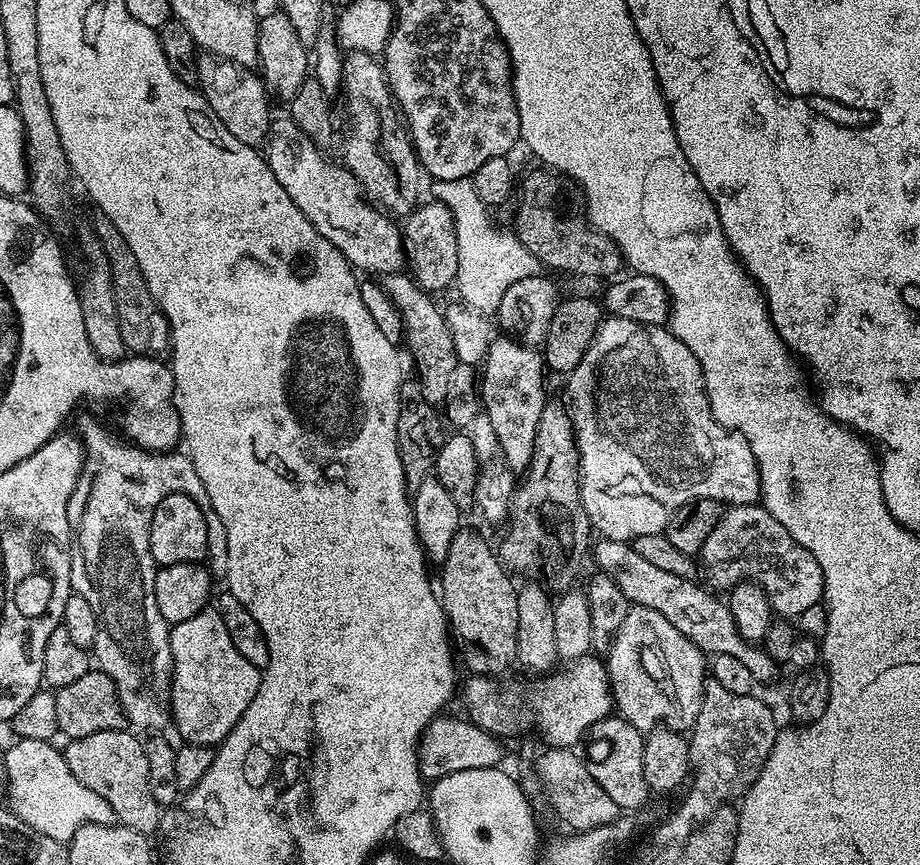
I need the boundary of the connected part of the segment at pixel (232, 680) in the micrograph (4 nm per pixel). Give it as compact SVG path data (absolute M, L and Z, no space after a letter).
M205 610L186 618L186 622L171 625L166 643L170 646L172 663L170 679L170 720L176 723L181 741L189 744L219 746L234 730L238 718L246 714L246 706L258 694L261 669L250 666L234 647L230 633L219 611Z

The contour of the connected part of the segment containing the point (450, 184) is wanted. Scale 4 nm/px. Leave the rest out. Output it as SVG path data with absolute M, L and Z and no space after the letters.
M471 179L432 180L431 199L442 202L454 218L454 230L458 242L458 274L455 287L460 288L459 299L475 312L496 314L500 311L502 294L522 278L535 276L541 271L539 260L522 246L515 231L491 228L488 225L489 209L478 198Z

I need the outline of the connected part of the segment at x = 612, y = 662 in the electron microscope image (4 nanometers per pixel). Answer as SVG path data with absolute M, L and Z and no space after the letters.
M629 607L609 645L606 665L613 703L621 719L643 732L660 725L681 734L691 731L704 697L708 660L662 614L649 607Z

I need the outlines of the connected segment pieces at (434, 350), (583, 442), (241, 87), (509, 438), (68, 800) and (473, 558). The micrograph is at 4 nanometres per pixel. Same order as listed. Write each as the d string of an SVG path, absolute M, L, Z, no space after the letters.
M388 274L383 277L382 283L388 289L388 296L400 312L403 322L404 346L407 346L410 356L416 366L420 380L419 389L424 398L436 397L445 399L450 392L452 370L456 363L456 351L453 349L453 339L450 338L449 327L446 326L443 311L436 306L433 297L408 274Z
M609 315L607 318L601 319L600 329L594 334L594 340L590 342L590 346L586 350L586 354L582 354L582 362L578 362L578 366L574 366L574 370L567 373L566 380L568 380L568 388L572 391L572 404L570 400L570 411L572 414L572 429L576 435L576 448L580 452L580 493L582 494L582 506L586 510L589 522L592 523L593 529L603 539L606 540L623 540L625 542L631 542L642 538L644 534L661 534L668 527L668 520L672 517L683 504L689 504L691 500L697 500L698 498L714 498L720 501L725 506L735 506L737 504L754 504L760 500L760 471L756 465L756 459L754 454L750 450L750 446L744 441L738 432L731 431L722 427L714 418L714 414L710 410L710 402L708 401L708 395L704 393L704 375L700 372L698 366L698 360L694 358L694 354L690 354L690 350L678 339L673 332L667 327L659 324L639 324L638 322L630 322L626 318L618 318L614 315Z
M204 54L197 59L198 88L203 92L210 110L238 138L238 142L253 146L263 145L270 127L268 116L269 93L266 91L263 80L253 69L243 68L237 64L230 64L220 59L219 56Z
M512 338L503 339L493 339L488 346L482 361L478 391L483 415L490 418L490 426L494 426L494 434L498 434L498 446L502 446L502 454L510 470L520 474L527 469L534 454L534 438L538 434L538 422L546 403L546 365L535 347Z
M17 739L16 744L8 748L8 753L4 756L4 776L8 779L8 801L7 807L20 820L26 822L38 834L46 834L46 838L54 838L61 842L72 839L77 830L87 824L114 824L117 823L114 810L94 790L82 786L74 774L70 774L70 766L66 766L64 753L55 743L46 740L21 740Z
M461 530L450 542L448 557L445 558L439 569L438 595L444 605L444 615L448 617L448 627L455 643L464 651L464 664L469 668L468 672L492 678L499 672L507 670L516 660L516 643L518 642L518 591L517 585L512 585L513 577L509 569L500 563L499 555L488 545L484 536L476 532Z

